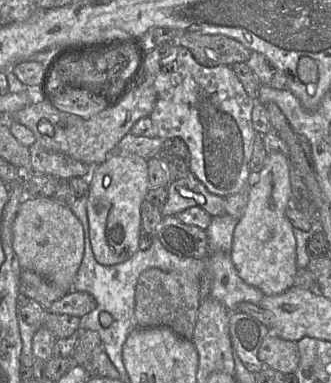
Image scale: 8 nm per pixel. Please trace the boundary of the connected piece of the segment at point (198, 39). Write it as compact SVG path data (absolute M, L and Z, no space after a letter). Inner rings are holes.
M185 32L178 36L176 45L190 50L196 61L205 67L247 62L251 54L251 51L237 40L220 34Z

